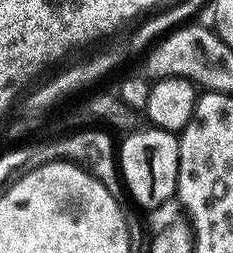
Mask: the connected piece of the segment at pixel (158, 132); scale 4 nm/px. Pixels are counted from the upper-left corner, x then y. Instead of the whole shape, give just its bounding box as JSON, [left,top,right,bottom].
[117,126,179,208]

